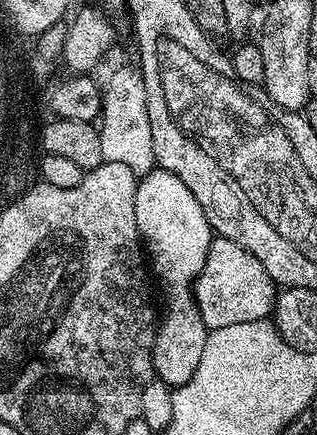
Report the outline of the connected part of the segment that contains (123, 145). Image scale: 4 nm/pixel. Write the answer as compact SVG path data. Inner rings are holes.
M135 67L118 68L111 74L107 84L104 84L102 115L98 120L103 159L121 162L137 176L146 175L155 163L146 100L141 71Z

